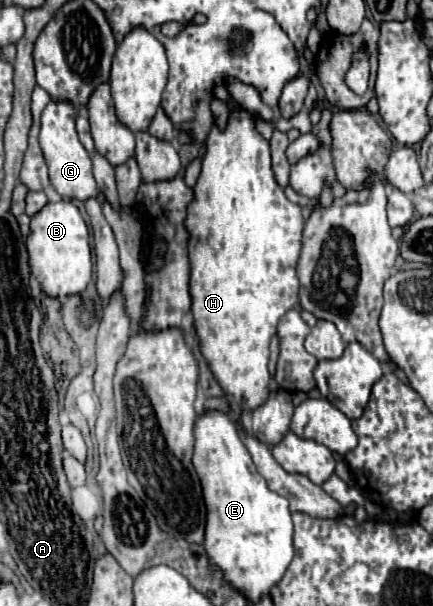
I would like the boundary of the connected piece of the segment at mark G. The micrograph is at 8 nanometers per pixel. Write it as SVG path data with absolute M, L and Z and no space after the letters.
M48 103L42 111L42 127L40 127L40 147L48 165L48 175L52 187L58 191L60 197L86 201L98 195L96 181L92 177L92 161L88 151L82 147L76 135L76 109L70 103Z

